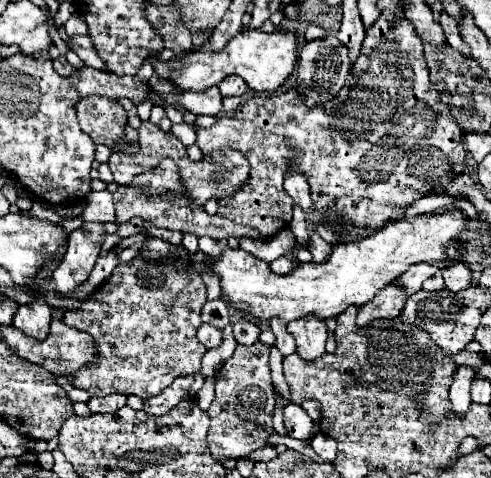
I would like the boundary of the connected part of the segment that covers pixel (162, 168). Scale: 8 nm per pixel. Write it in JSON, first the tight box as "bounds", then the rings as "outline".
{"bounds":[115,158,261,240],"outline":[[[171,158],[161,160],[159,168],[153,168],[149,172],[143,172],[135,176],[135,186],[121,186],[115,194],[115,210],[117,210],[117,224],[123,224],[135,216],[143,220],[151,220],[155,226],[169,228],[169,230],[179,230],[179,232],[191,232],[195,236],[209,236],[213,240],[221,238],[251,238],[259,240],[261,234],[249,226],[239,226],[227,218],[221,216],[209,216],[201,206],[197,206],[187,194],[185,188],[179,180],[177,166]]]}

